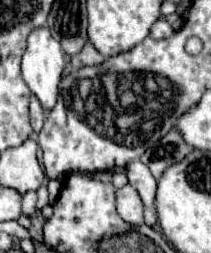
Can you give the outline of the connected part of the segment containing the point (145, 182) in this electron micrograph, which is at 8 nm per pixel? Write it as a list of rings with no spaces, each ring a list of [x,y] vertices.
[[[135,160],[127,166],[127,178],[129,178],[129,184],[139,192],[143,204],[153,208],[157,180],[149,172],[149,168],[145,168],[145,164],[141,164],[141,160]]]

